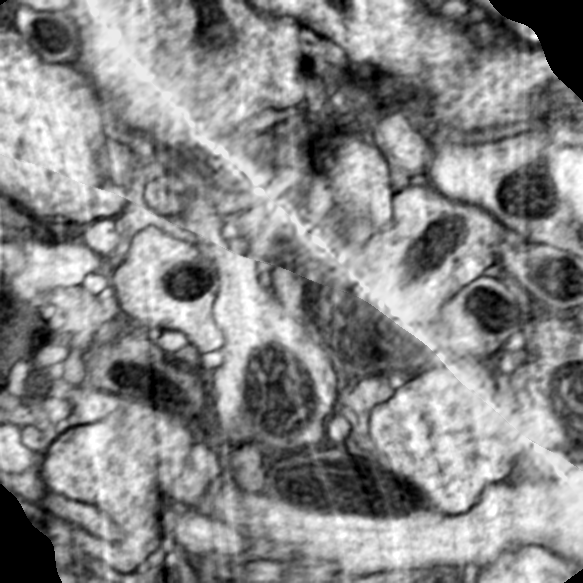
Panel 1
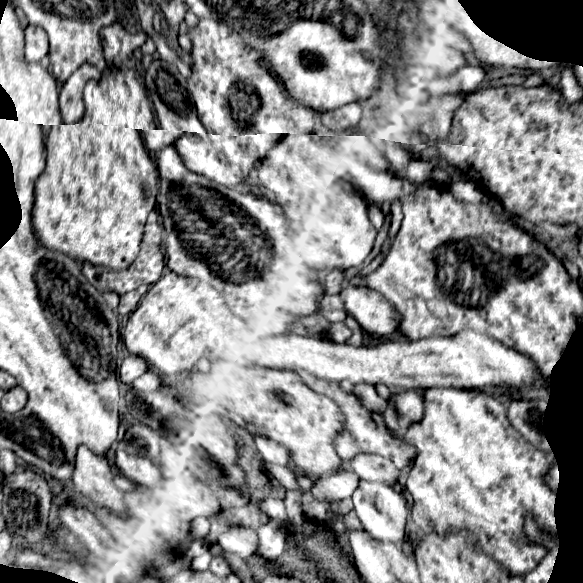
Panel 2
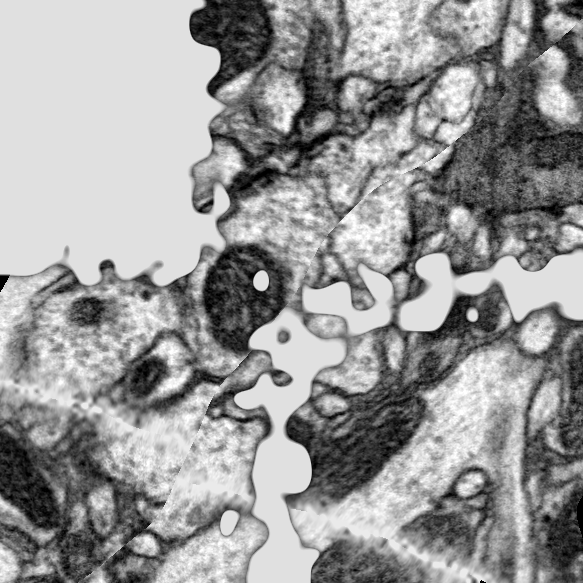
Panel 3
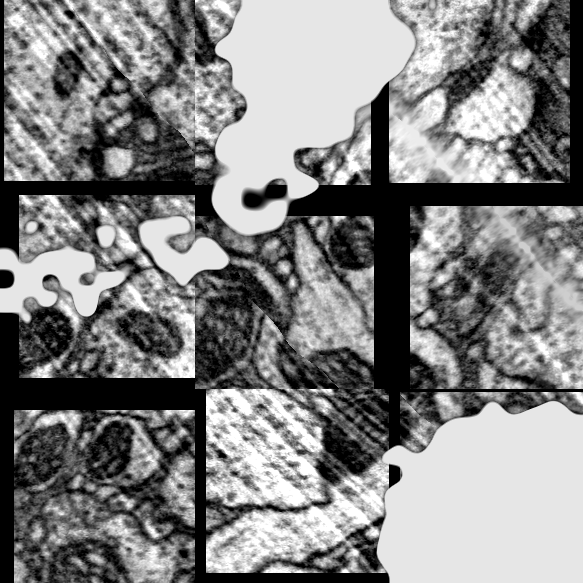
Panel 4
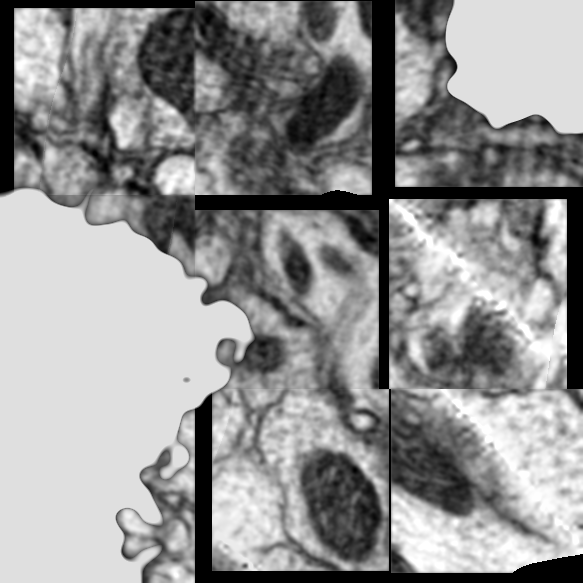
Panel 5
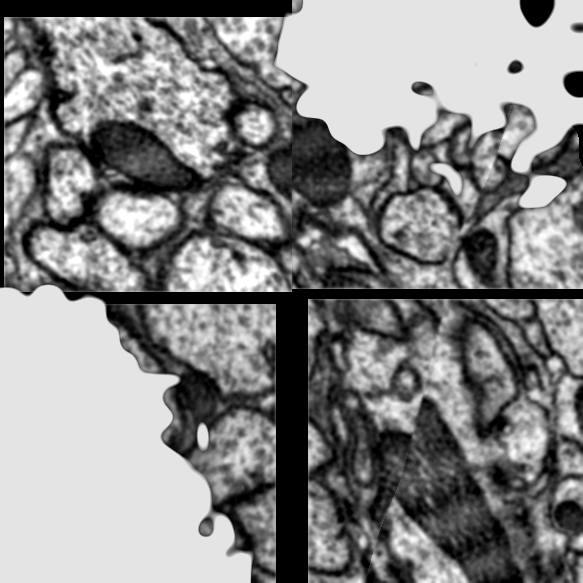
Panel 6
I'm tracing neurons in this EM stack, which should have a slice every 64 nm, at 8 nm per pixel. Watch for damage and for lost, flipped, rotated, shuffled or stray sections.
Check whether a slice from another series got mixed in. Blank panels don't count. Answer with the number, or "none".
6

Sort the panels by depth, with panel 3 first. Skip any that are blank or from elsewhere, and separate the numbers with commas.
3, 5, 2, 1, 4

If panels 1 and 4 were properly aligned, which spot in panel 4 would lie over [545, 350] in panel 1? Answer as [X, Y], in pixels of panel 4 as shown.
[88, 517]

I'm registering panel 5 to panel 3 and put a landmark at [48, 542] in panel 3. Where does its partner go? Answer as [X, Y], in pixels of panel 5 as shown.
[295, 162]

